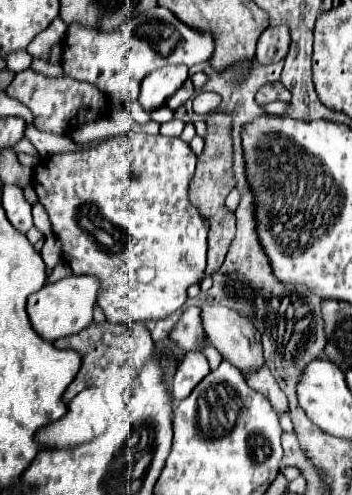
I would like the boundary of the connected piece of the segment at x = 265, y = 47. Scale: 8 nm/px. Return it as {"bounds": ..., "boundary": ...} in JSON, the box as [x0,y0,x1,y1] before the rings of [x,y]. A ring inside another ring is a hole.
{"bounds":[257,25,291,65],"boundary":[[[285,25],[271,27],[261,35],[257,43],[257,61],[261,65],[283,61],[289,53],[289,45],[291,45],[289,29]]]}

